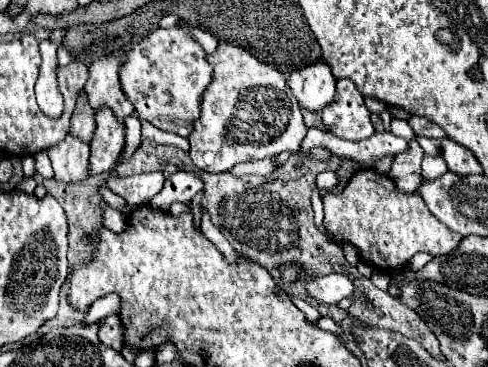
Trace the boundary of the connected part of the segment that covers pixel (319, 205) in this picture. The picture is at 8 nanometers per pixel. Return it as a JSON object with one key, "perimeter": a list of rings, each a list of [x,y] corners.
{"perimeter":[[[318,189],[312,193],[312,205],[314,205],[314,221],[318,228],[318,230],[323,233],[327,238],[330,237],[327,230],[323,226],[323,203],[322,199],[320,199],[320,193],[318,193]]]}

